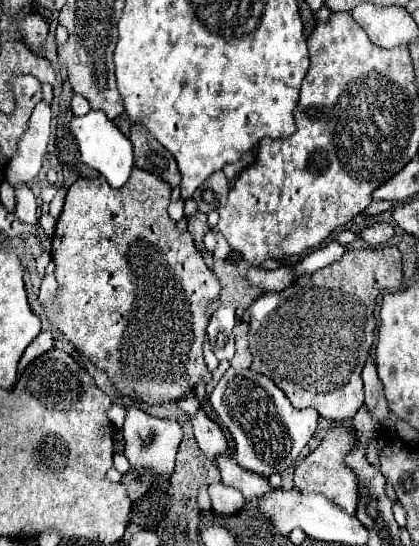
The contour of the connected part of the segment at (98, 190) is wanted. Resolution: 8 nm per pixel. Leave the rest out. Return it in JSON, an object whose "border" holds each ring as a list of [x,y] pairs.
{"border":[[[135,168],[131,178],[129,178],[129,186],[125,186],[125,190],[113,190],[105,178],[97,176],[97,178],[79,178],[67,192],[65,198],[65,208],[57,220],[57,228],[55,228],[55,236],[53,236],[53,250],[51,250],[51,258],[55,262],[55,278],[59,282],[59,292],[55,296],[55,304],[43,304],[45,316],[51,322],[53,328],[57,328],[81,354],[85,354],[99,370],[103,370],[111,382],[117,386],[117,390],[121,390],[123,394],[131,396],[131,398],[139,398],[147,404],[163,404],[163,402],[171,402],[171,400],[179,400],[185,398],[189,392],[193,392],[193,388],[197,386],[197,382],[211,380],[211,374],[205,368],[203,362],[203,340],[205,340],[205,328],[207,328],[207,320],[205,320],[205,310],[207,304],[215,298],[219,298],[221,294],[221,286],[219,280],[215,276],[215,272],[211,272],[205,262],[201,252],[195,248],[193,238],[189,236],[189,232],[181,232],[177,228],[177,222],[173,222],[167,214],[167,206],[171,202],[171,186],[165,184],[161,178]]]}

